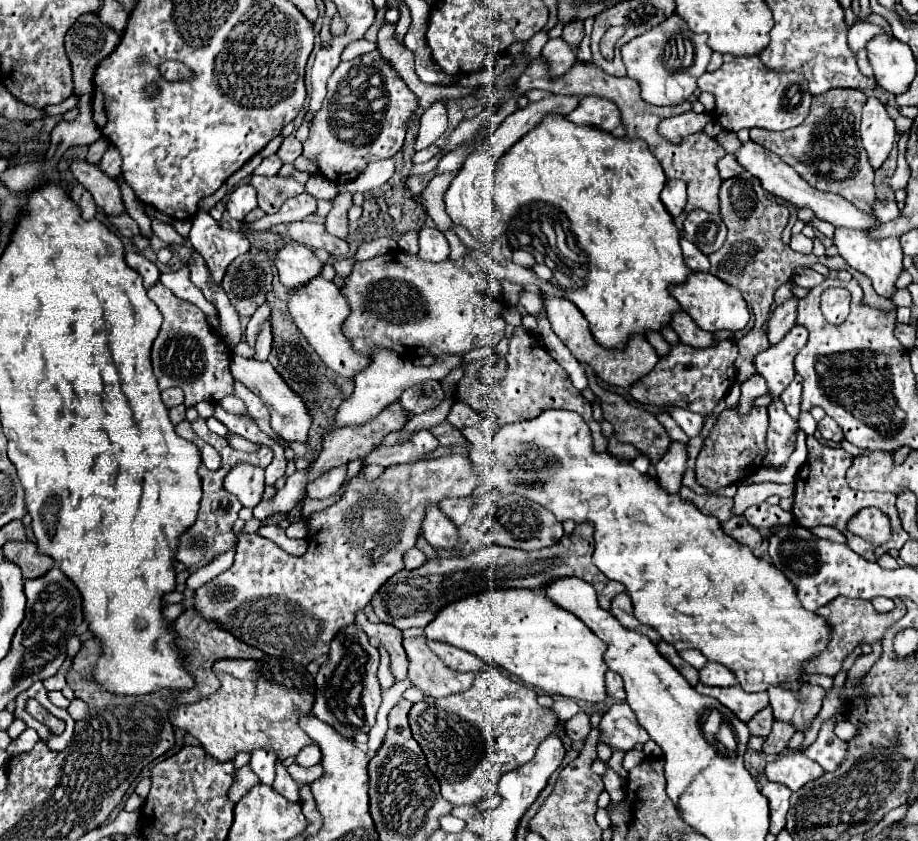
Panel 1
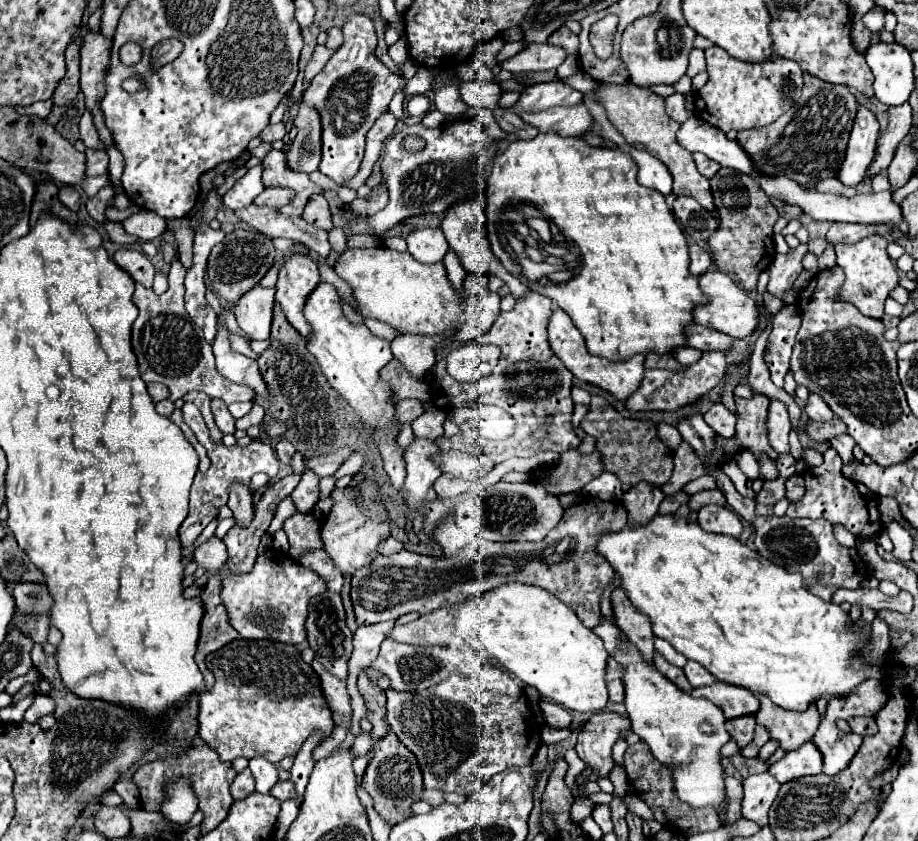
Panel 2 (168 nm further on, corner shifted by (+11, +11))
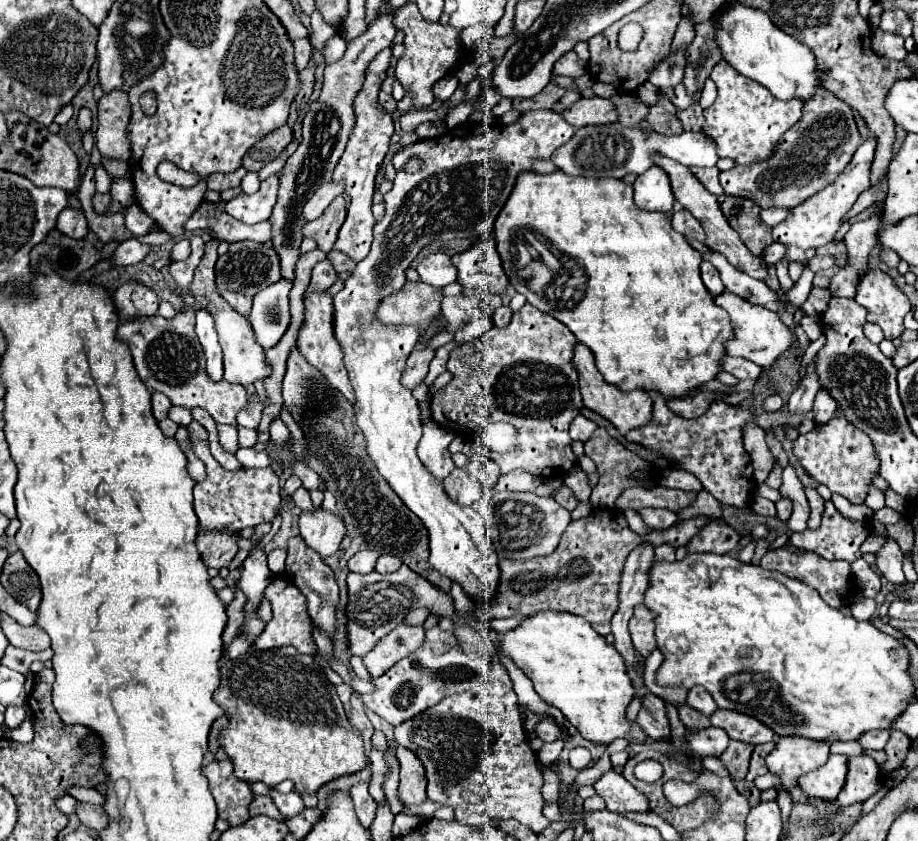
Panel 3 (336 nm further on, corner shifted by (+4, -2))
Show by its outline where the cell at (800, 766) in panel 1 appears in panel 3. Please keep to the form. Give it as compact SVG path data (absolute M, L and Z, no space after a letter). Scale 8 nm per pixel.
M829 755L827 763L799 779L799 787L803 787L805 795L835 801L841 791L847 775L847 759L843 755Z

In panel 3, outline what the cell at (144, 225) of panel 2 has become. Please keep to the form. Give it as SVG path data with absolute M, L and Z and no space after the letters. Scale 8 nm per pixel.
M127 239L115 249L115 265L135 265L143 261L151 249L151 245L145 245L139 239Z

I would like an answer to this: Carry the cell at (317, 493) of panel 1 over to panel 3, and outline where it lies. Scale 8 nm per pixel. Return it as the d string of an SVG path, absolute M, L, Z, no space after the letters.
M319 505L319 507L313 507L311 511L301 513L299 531L303 541L311 549L315 549L323 557L329 557L339 549L339 543L345 535L345 525L335 513Z

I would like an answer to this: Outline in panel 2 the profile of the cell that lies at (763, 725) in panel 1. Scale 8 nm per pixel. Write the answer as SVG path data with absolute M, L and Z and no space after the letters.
M734 718L734 720L726 722L726 730L728 730L730 738L738 744L740 750L746 744L750 744L750 740L754 736L754 728L756 728L756 720L754 718Z

